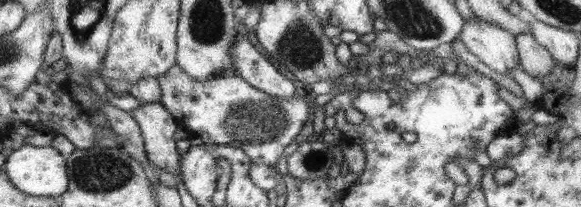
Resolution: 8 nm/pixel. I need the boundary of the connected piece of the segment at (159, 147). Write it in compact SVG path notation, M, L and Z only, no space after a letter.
M160 102L142 103L130 113L141 129L149 162L173 175L177 185L182 183L181 155L174 140L179 123Z

